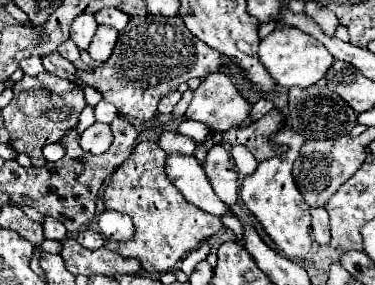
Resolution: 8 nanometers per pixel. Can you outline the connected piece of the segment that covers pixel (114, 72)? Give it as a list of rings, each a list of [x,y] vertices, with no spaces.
[[[130,17],[124,31],[118,33],[116,47],[108,61],[104,61],[94,71],[76,71],[78,87],[94,87],[108,103],[118,109],[118,115],[128,119],[156,119],[158,103],[164,95],[176,91],[180,83],[186,83],[192,77],[204,79],[210,73],[216,73],[220,65],[230,63],[218,51],[206,47],[196,39],[178,17]]]

